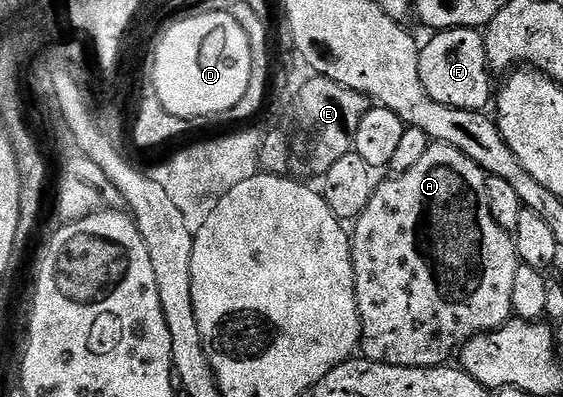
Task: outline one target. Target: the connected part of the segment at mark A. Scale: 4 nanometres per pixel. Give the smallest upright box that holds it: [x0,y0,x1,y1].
[350,142,520,367]

